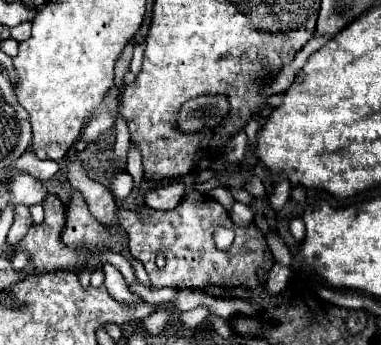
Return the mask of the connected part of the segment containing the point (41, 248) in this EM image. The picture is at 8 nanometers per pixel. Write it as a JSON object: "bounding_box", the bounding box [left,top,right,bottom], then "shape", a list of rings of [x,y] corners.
{"bounding_box":[16,195,88,271],"shape":[[[50,195],[44,203],[46,219],[42,225],[32,225],[28,235],[16,245],[16,251],[30,251],[30,261],[38,271],[60,271],[60,269],[80,269],[88,263],[88,255],[82,249],[64,249],[60,241],[62,231],[62,201]]]}

